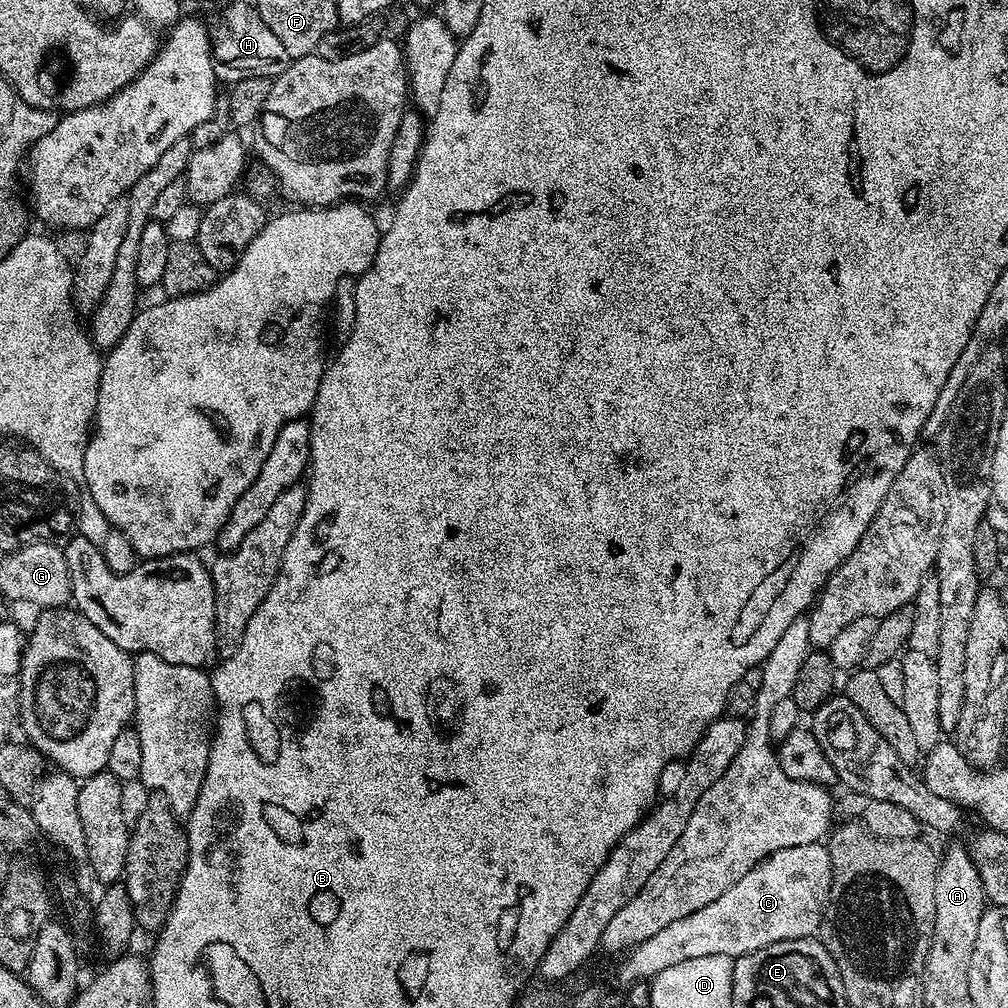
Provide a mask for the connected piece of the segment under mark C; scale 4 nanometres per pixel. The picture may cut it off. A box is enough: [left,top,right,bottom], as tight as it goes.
[616,843,832,990]

